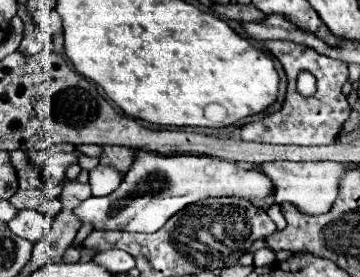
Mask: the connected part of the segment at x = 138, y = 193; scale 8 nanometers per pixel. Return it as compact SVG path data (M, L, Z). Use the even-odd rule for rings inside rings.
M135 151L133 155L133 167L123 177L123 183L117 191L105 197L89 197L77 207L77 215L81 217L83 225L91 223L95 229L119 229L119 231L137 231L137 233L153 233L159 227L165 225L167 219L171 219L177 211L185 209L191 203L209 199L209 197L243 197L251 203L255 199L265 199L275 191L273 181L265 177L259 171L241 171L231 161L221 161L207 155L157 155L151 151ZM163 181L163 187L157 191L157 185Z

